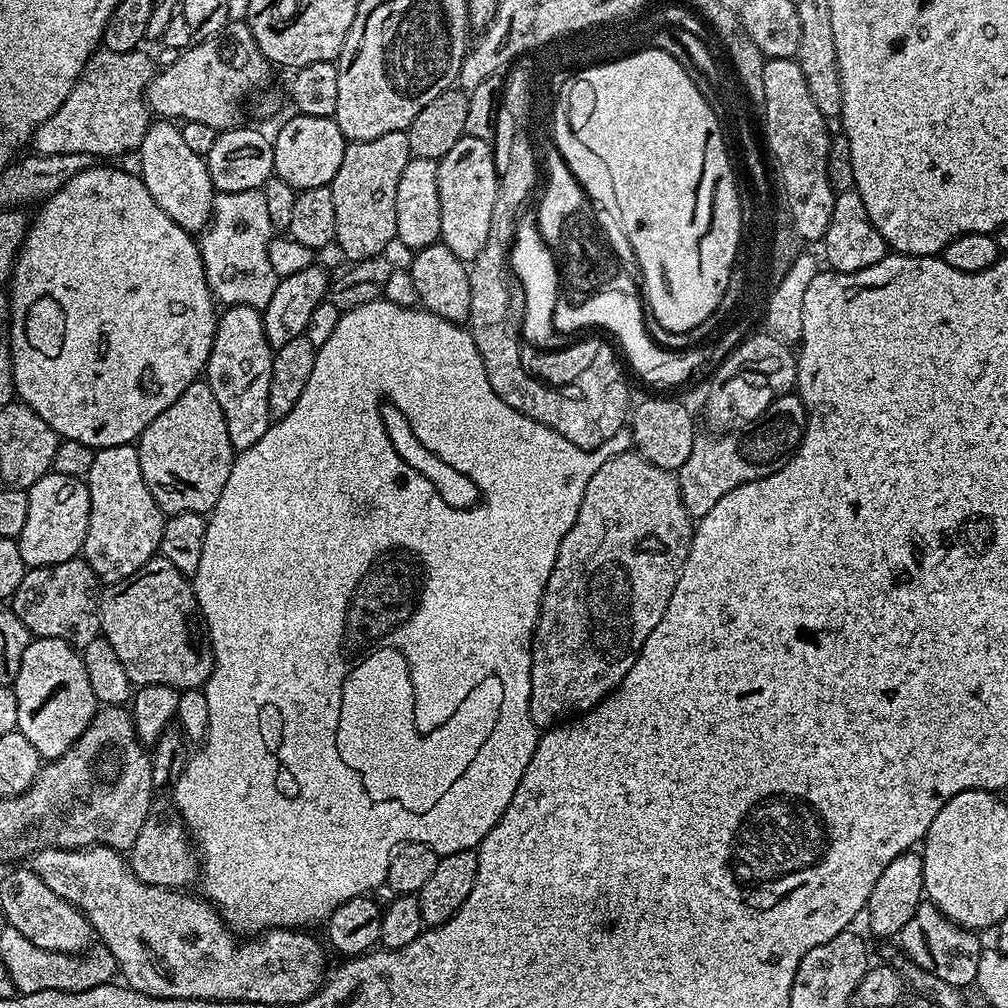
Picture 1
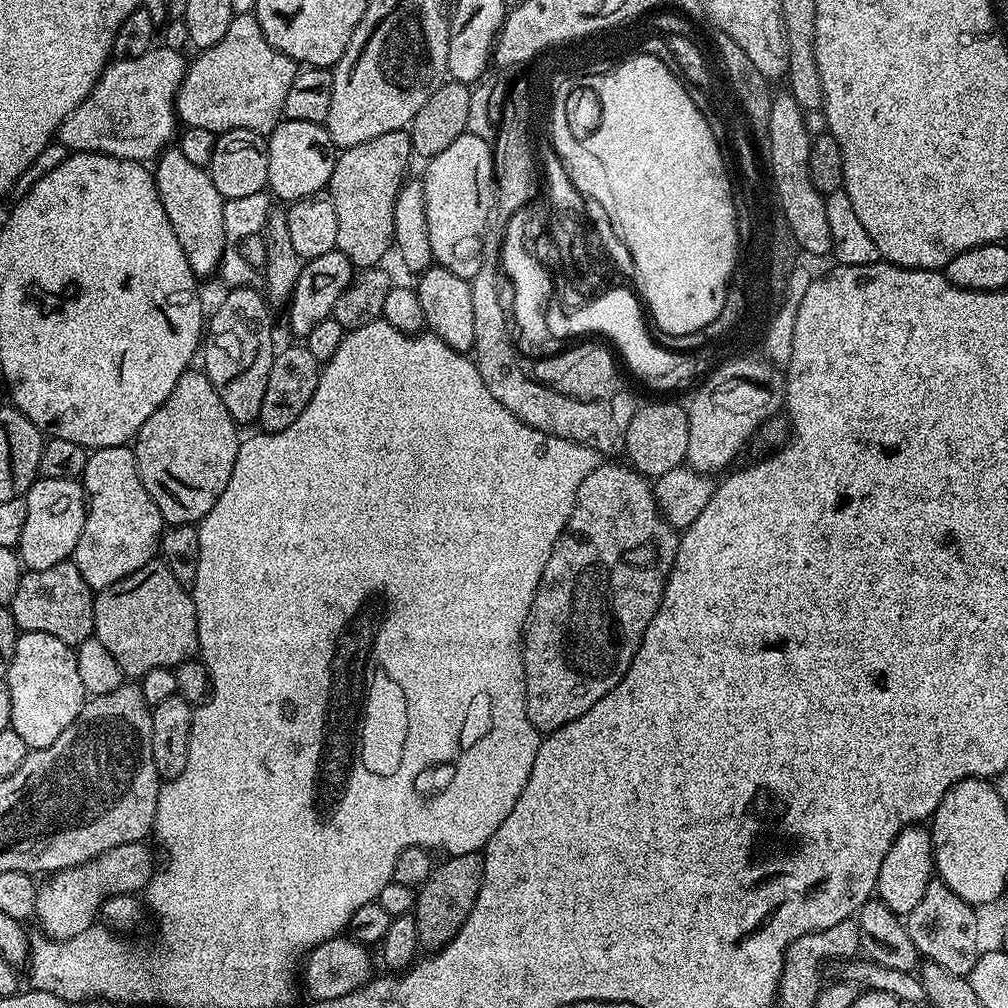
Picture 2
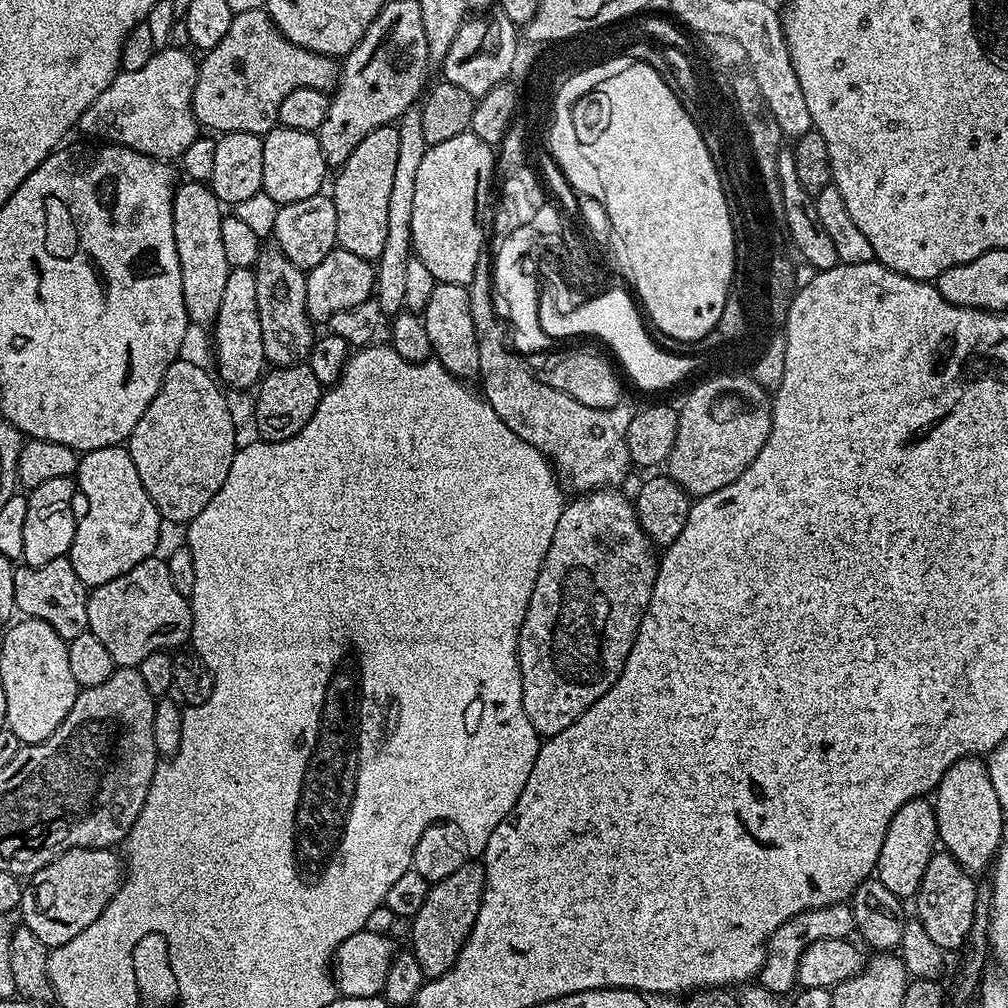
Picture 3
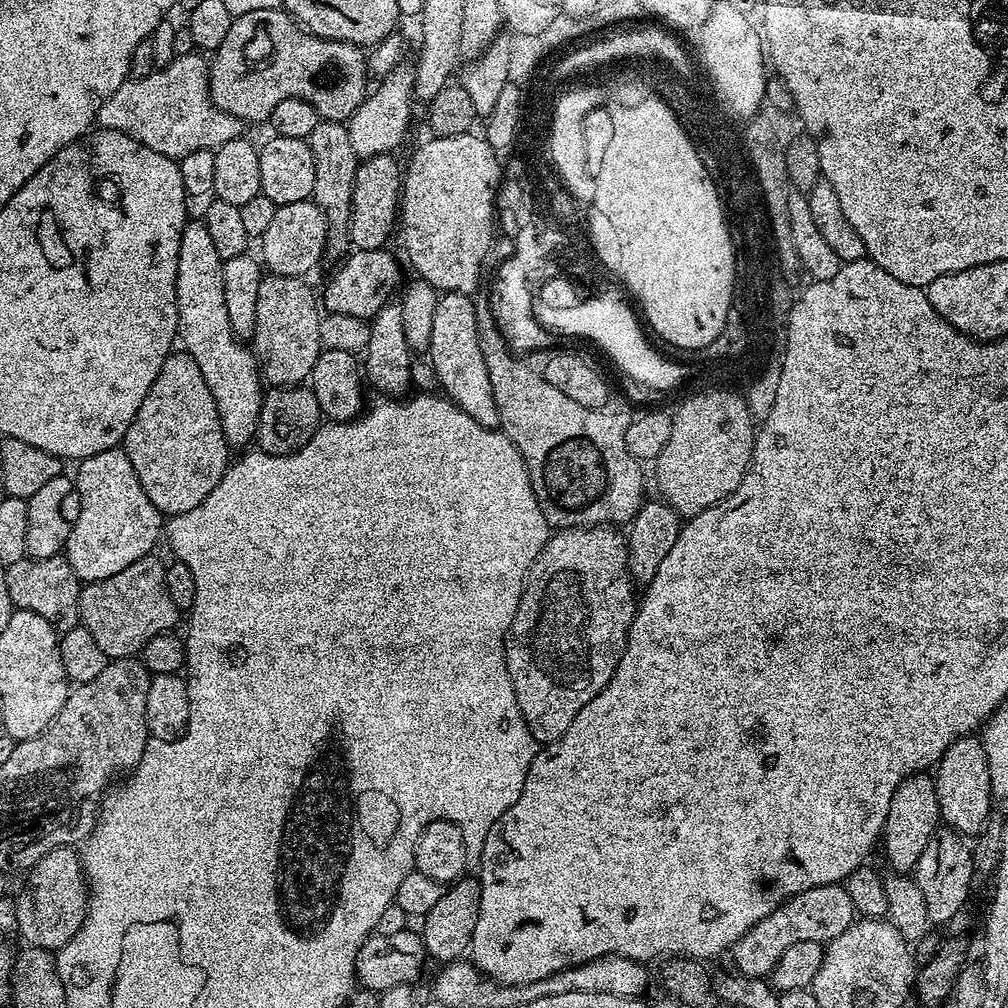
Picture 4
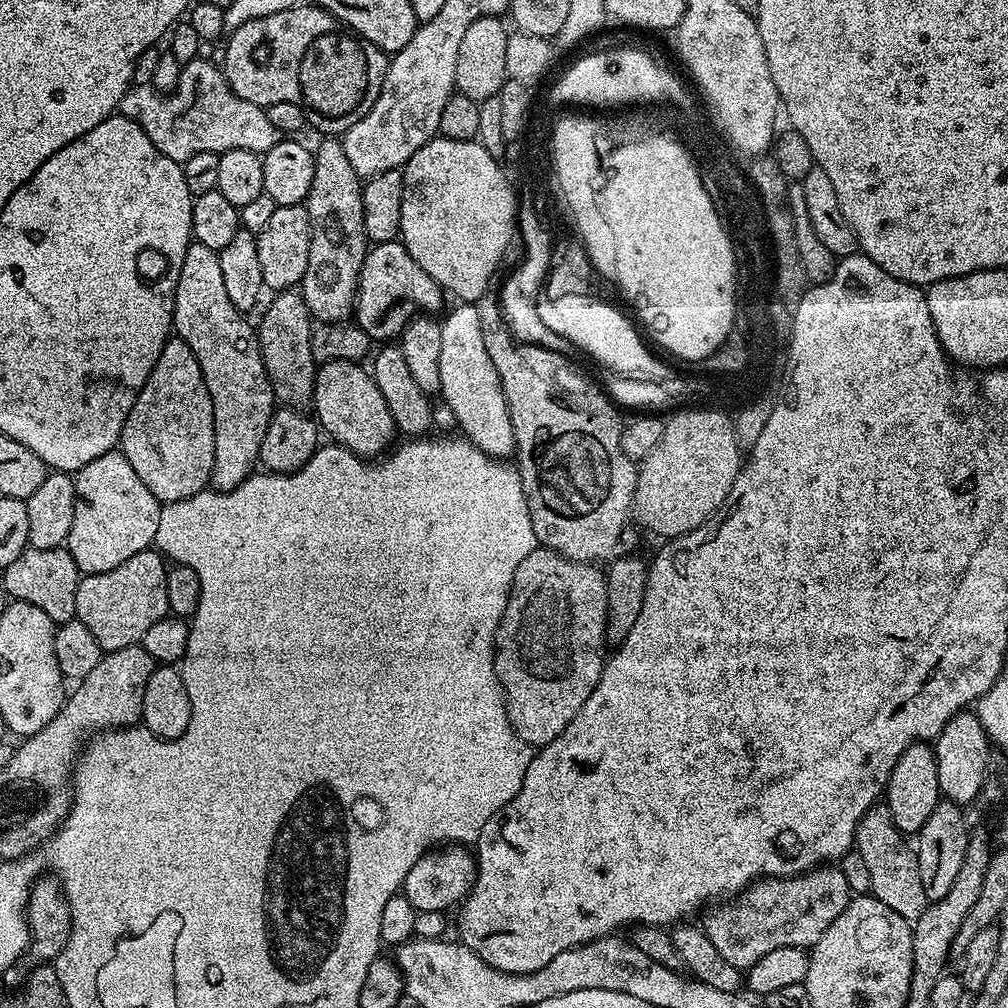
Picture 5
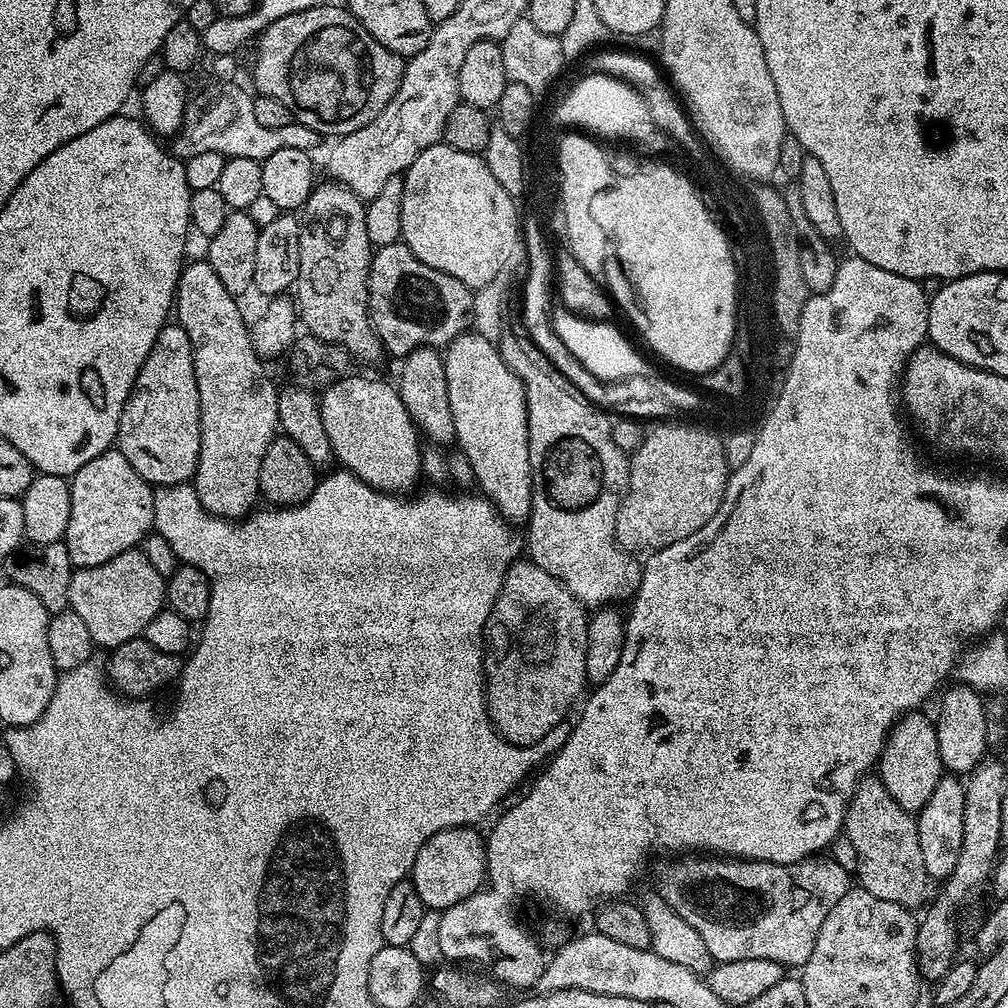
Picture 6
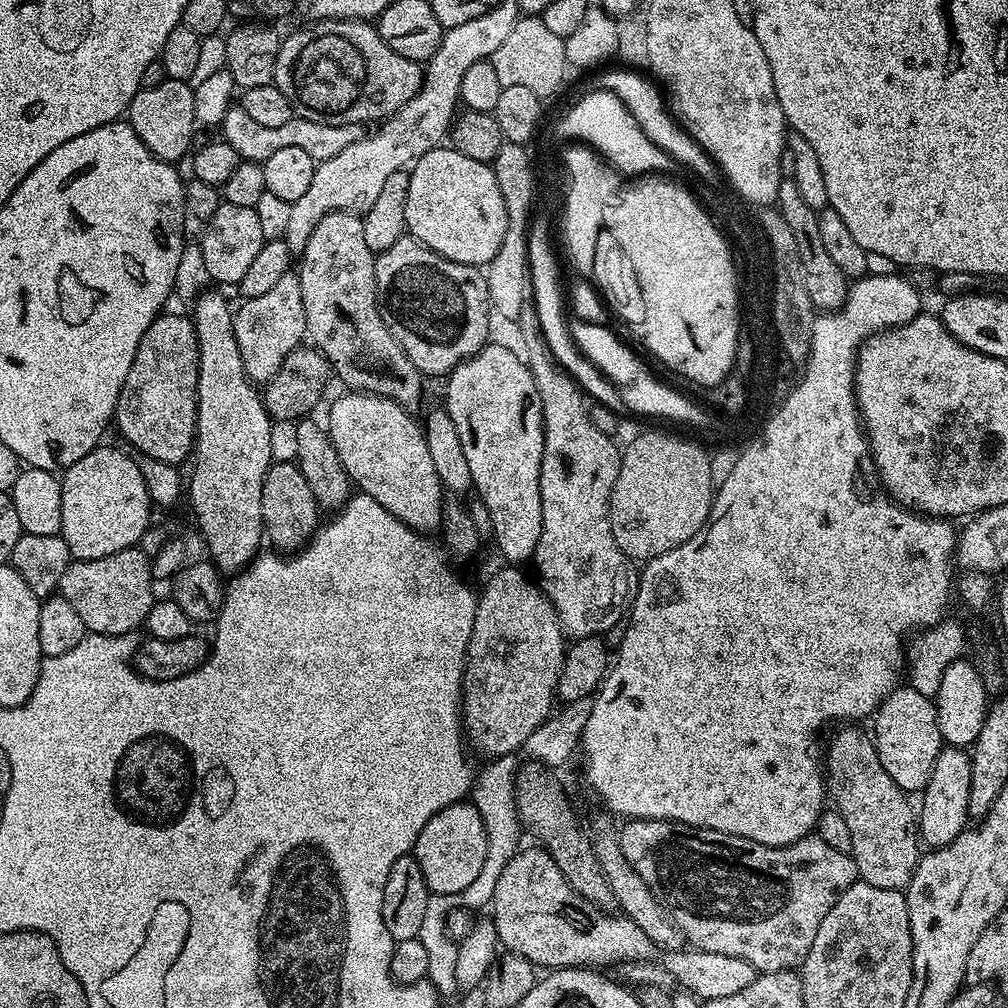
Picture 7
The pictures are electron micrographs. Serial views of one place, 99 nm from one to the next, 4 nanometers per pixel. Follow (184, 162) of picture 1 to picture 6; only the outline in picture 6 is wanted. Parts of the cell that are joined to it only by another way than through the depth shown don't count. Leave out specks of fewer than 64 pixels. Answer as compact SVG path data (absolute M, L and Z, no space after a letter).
M200 258L193 262L185 263L180 270L180 281L176 283L176 299L174 301L174 316L186 330L186 334L190 334L190 342L192 343L192 353L194 354L194 378L198 382L198 398L200 399L200 421L202 422L202 430L200 431L200 454L198 456L198 466L194 477L194 487L196 489L196 497L202 502L202 506L211 516L222 516L225 520L238 520L253 511L252 503L258 500L260 496L260 467L262 466L262 458L266 458L266 450L270 446L270 442L277 435L280 419L278 418L278 384L268 377L268 372L264 369L265 361L254 350L252 345L252 333L250 331L249 321L244 321L244 316L240 313L237 297L230 294L230 290L226 290L226 286L222 286L218 274L214 274L214 266L210 266L207 259Z

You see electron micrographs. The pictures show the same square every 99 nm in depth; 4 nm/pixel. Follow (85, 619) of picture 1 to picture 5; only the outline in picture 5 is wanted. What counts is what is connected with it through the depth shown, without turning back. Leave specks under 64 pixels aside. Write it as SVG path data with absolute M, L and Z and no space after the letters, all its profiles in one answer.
M29 547L2 570L4 588L9 592L9 597L12 600L30 602L30 606L38 606L38 610L45 612L46 618L50 618L57 626L76 619L74 594L78 594L81 575L80 568L67 547L50 550Z

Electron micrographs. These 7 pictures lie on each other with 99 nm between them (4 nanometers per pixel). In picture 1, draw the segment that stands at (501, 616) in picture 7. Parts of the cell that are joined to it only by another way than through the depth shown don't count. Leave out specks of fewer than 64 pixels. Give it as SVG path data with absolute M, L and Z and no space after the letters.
M629 450L602 462L594 473L594 478L586 482L586 494L582 498L582 506L578 510L578 518L574 526L562 538L562 546L558 546L558 558L554 562L554 570L550 570L550 578L546 582L544 597L540 603L540 617L536 623L536 633L532 635L532 669L530 670L530 718L537 729L547 730L577 714L592 711L595 704L600 703L612 689L617 688L626 678L630 666L634 666L636 655L642 650L646 638L650 638L650 630L662 622L662 614L666 614L666 606L670 606L670 594L674 594L674 586L678 582L678 574L688 557L692 545L694 531L693 517L689 516L682 502L680 481L671 471L660 469L644 460L639 452Z

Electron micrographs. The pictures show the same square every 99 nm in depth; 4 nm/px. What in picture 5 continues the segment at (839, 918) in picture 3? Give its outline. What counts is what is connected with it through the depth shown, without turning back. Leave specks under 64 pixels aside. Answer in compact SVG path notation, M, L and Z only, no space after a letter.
M817 866L798 876L769 876L749 884L739 896L717 903L702 927L730 966L747 970L762 954L782 950L782 946L811 949L830 922L846 910L849 899L848 883L839 867Z

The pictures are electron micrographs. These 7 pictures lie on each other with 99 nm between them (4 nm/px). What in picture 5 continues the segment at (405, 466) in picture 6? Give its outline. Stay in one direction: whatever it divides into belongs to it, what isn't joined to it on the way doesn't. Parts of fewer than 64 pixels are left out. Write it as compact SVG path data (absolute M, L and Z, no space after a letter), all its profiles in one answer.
M331 360L317 367L311 407L316 408L314 416L319 427L325 433L328 431L339 447L349 448L355 456L375 457L379 448L397 439L398 429L386 398L382 398L382 390L378 390L371 371L355 360Z

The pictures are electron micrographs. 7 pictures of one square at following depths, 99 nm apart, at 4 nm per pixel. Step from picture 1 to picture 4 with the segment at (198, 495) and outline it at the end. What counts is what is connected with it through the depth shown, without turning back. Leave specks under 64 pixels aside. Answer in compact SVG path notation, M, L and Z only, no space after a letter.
M174 350L162 362L154 386L142 398L142 406L138 406L138 414L126 430L122 450L134 466L146 498L165 517L194 510L218 486L230 463L230 449L222 434L214 394L210 394L206 378L202 378L202 370L198 370L191 354Z

